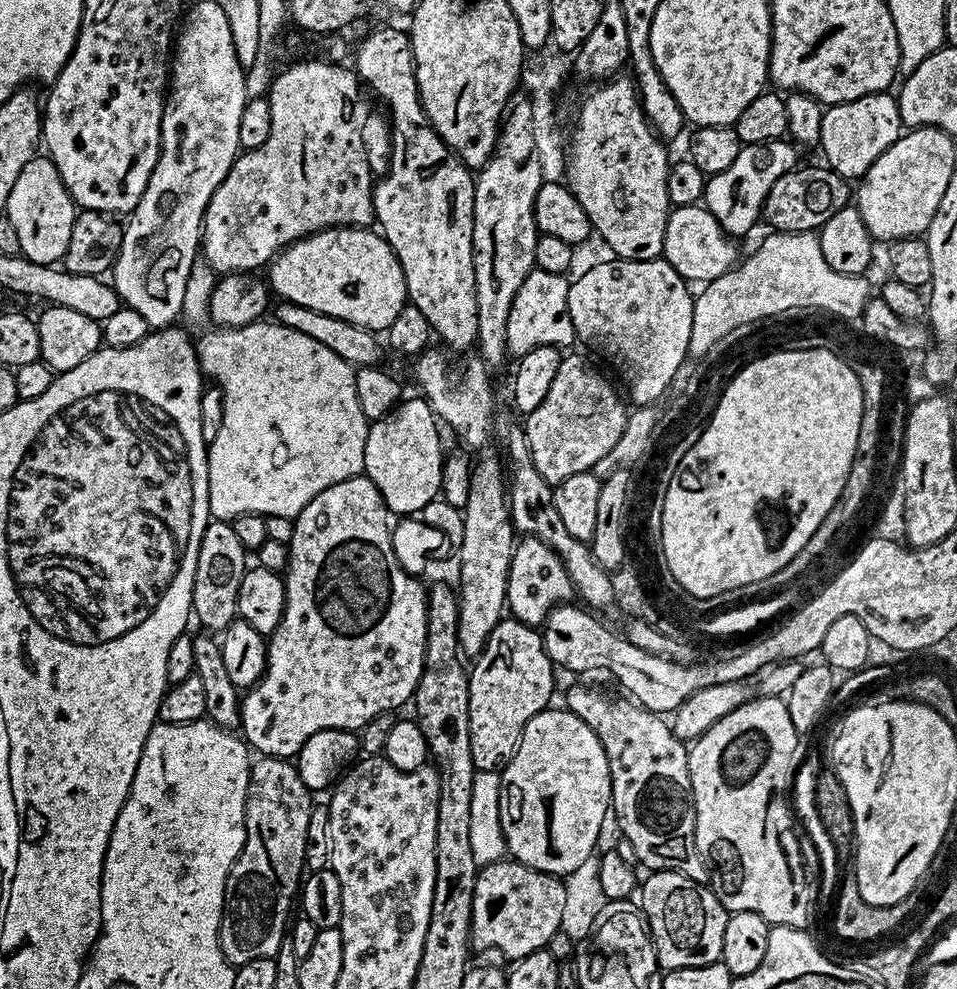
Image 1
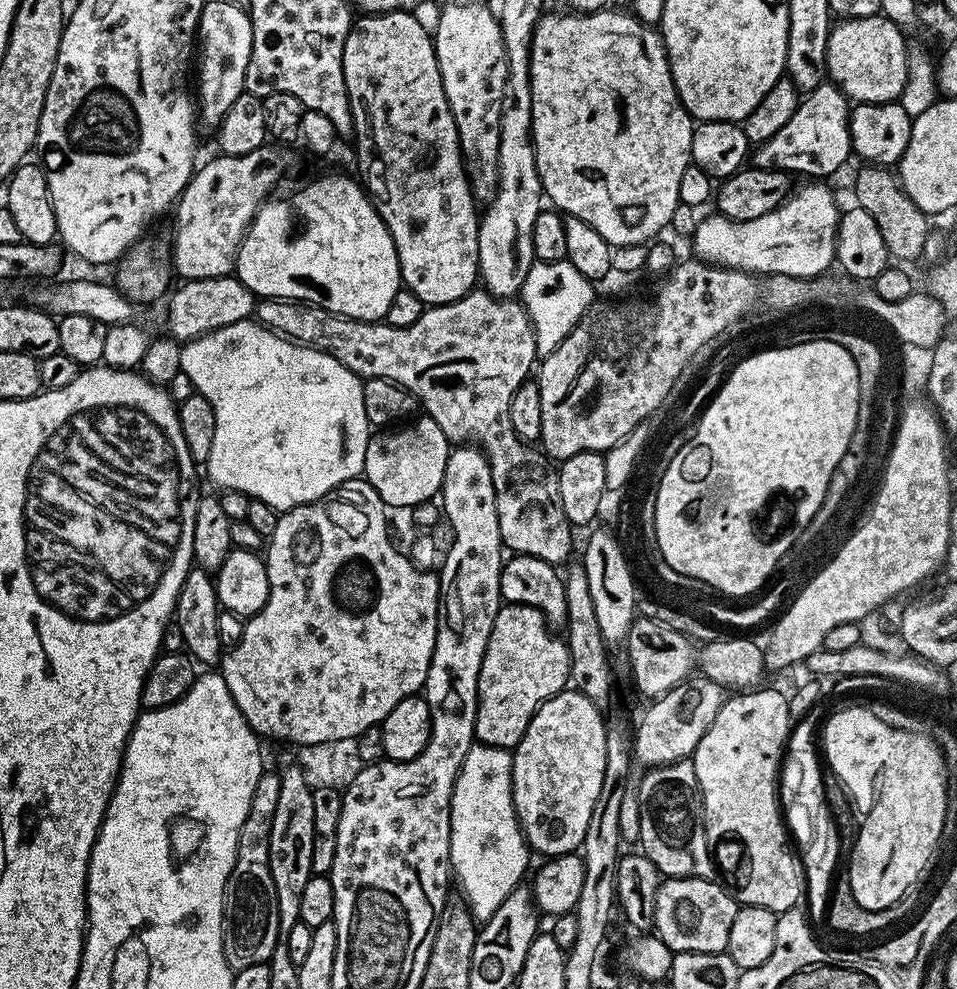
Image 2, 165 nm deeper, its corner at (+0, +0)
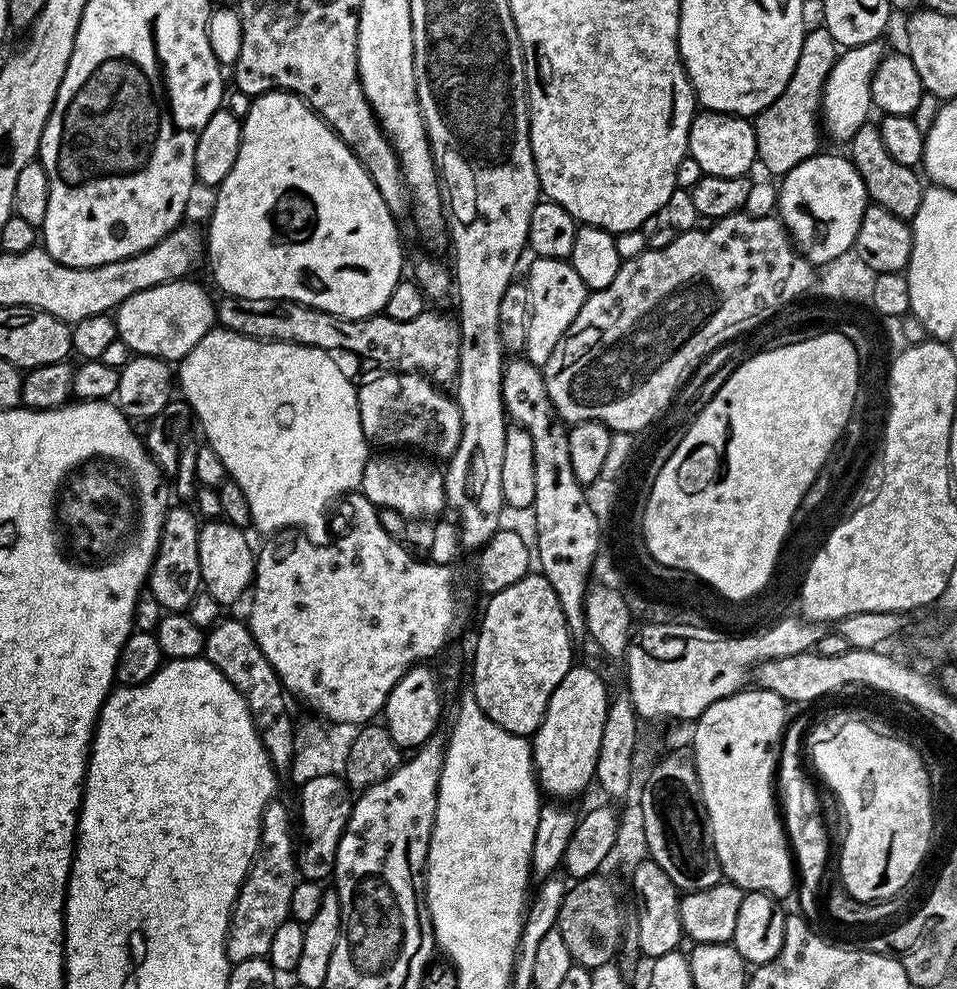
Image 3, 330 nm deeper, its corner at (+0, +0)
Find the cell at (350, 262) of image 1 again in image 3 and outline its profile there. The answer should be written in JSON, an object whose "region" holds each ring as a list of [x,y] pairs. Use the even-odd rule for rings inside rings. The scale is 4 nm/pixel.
{"region":[[[264,92],[251,101],[248,113],[243,113],[240,129],[242,142],[238,146],[238,158],[234,158],[234,166],[230,174],[215,189],[216,205],[212,208],[212,221],[206,228],[206,261],[212,267],[212,276],[221,288],[224,296],[238,298],[270,298],[271,300],[293,300],[308,308],[317,308],[339,316],[341,320],[366,320],[369,316],[383,313],[386,298],[390,298],[394,286],[402,278],[400,272],[404,268],[404,252],[400,249],[400,232],[396,229],[397,217],[386,206],[378,186],[370,178],[370,174],[358,162],[358,158],[342,142],[342,138],[333,128],[309,106],[301,96],[293,92]]]}

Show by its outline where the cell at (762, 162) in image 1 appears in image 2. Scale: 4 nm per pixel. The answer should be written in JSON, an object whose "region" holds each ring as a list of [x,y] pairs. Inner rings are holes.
{"region":[[[825,82],[801,99],[790,117],[790,122],[774,134],[774,138],[759,145],[754,152],[754,164],[758,168],[793,170],[800,168],[804,178],[828,178],[853,155],[852,139],[848,129],[850,101],[841,88]]]}

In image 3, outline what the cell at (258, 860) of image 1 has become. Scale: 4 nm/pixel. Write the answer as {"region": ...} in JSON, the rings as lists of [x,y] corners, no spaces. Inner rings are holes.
{"region":[[[274,798],[264,807],[264,817],[260,823],[260,850],[232,904],[226,942],[228,958],[232,964],[246,962],[246,958],[267,957],[278,926],[290,919],[290,894],[294,894],[294,886],[298,883],[297,847],[293,809],[291,812],[280,798]]]}

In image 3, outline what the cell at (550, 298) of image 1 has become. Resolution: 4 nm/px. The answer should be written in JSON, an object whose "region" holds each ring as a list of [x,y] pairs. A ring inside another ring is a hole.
{"region":[[[536,258],[528,268],[526,283],[528,286],[528,329],[523,355],[531,364],[542,366],[554,354],[554,346],[570,330],[570,322],[578,318],[578,310],[590,295],[589,288],[578,278],[578,270],[568,260],[554,258]]]}

